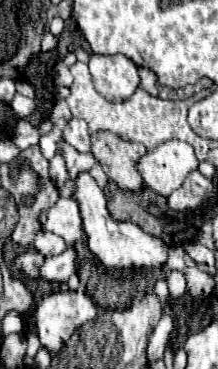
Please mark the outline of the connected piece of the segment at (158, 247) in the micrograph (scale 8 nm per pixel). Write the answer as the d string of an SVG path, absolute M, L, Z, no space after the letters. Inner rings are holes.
M82 173L72 181L74 181L72 197L80 207L82 227L88 237L88 247L102 261L102 265L106 265L108 269L124 269L124 267L162 267L166 263L168 245L162 239L142 231L134 223L120 223L112 219L106 209L106 197L90 173Z

